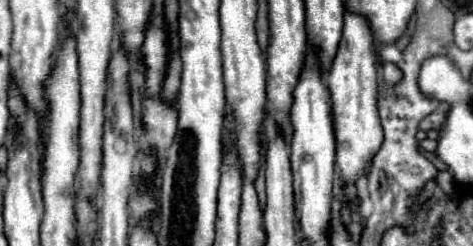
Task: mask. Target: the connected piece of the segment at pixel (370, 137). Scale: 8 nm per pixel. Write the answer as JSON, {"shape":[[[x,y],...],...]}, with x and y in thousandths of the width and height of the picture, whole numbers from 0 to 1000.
{"shape":[[[727,65],[727,130],[719,163],[715,220],[698,293],[689,301],[689,350],[702,398],[702,496],[706,496],[706,569],[710,569],[710,675],[719,691],[719,894],[732,927],[748,919],[757,894],[761,935],[770,935],[761,886],[761,813],[753,772],[753,732],[774,707],[786,675],[791,626],[808,593],[808,512],[795,439],[795,285],[799,252],[791,228],[791,179],[782,179],[782,114],[757,81],[757,65]]]}

